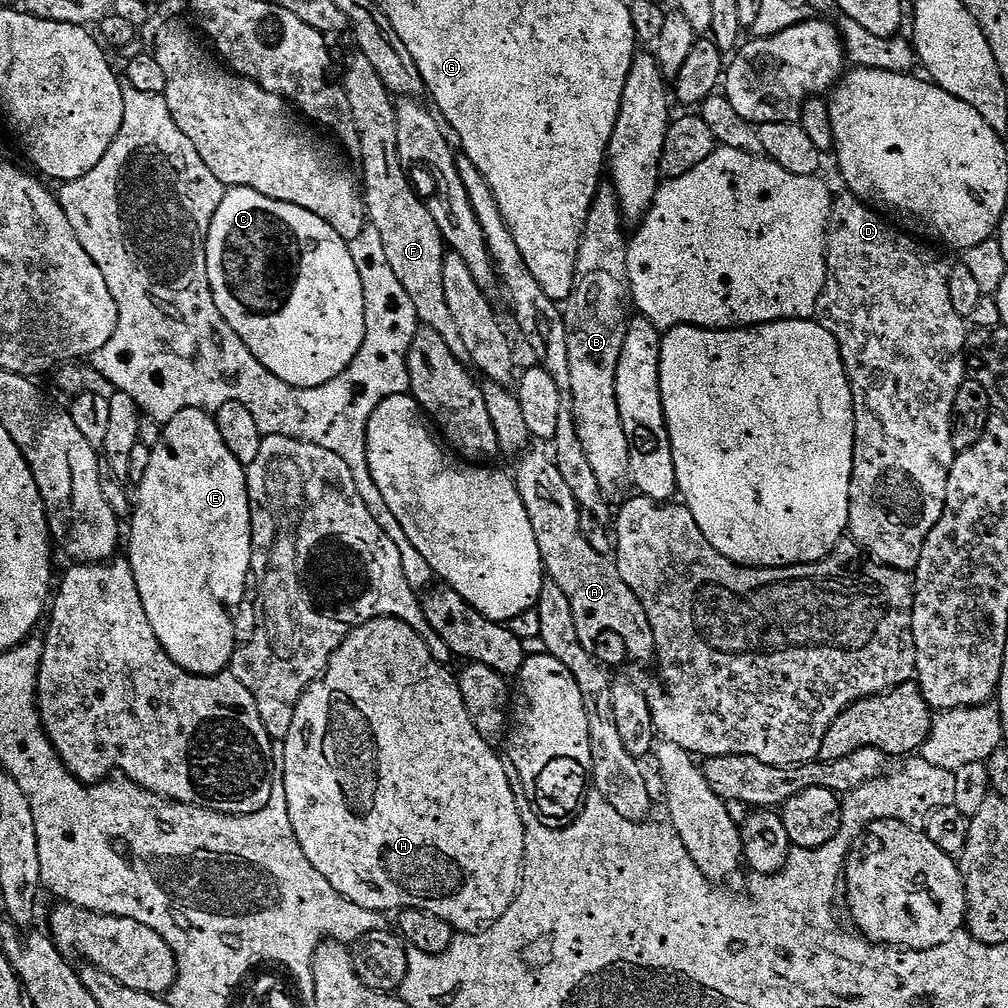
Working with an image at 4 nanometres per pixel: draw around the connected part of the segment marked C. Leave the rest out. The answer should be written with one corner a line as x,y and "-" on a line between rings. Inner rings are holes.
229,187
222,206
218,206
218,214
214,214
214,222
210,226
208,249
210,267
216,271
214,286
220,291
219,298
224,304
224,310
228,312
227,319
236,323
236,328
241,328
248,335
248,340
252,340
256,352
260,352
260,356
264,356
264,360
268,360
268,364
272,364
272,368
276,368
276,372
284,376
286,382
292,380
300,388
311,390
338,378
354,362
355,356
362,350
364,335
368,333
368,304
364,301
364,283
352,257
349,241
340,237
336,228
302,206
266,198
266,194
258,194
258,190
253,188

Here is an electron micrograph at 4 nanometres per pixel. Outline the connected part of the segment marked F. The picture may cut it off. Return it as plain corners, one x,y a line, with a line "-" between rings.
399,159
389,161
390,169
380,168
374,180
376,184
376,206
370,210
370,220
375,231
384,242
384,249
390,258
390,266
394,266
394,274
406,286
406,292
417,307
421,325
428,325
448,344
453,355
464,358
469,355
468,346
460,333
460,323
450,310
450,302
446,300
444,285
444,257
446,243
440,231
439,222
433,209
428,209
416,197
412,184
408,181
407,167
402,166

